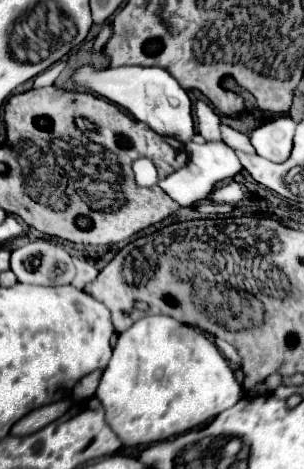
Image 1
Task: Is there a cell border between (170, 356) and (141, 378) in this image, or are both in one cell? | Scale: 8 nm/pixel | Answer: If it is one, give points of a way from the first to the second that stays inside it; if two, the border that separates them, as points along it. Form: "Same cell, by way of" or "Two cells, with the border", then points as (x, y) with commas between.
Same cell, by way of (150, 370)

